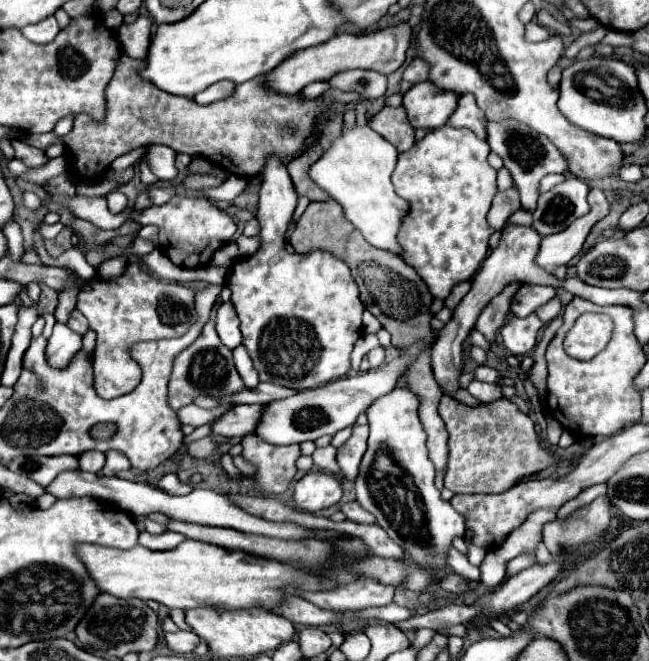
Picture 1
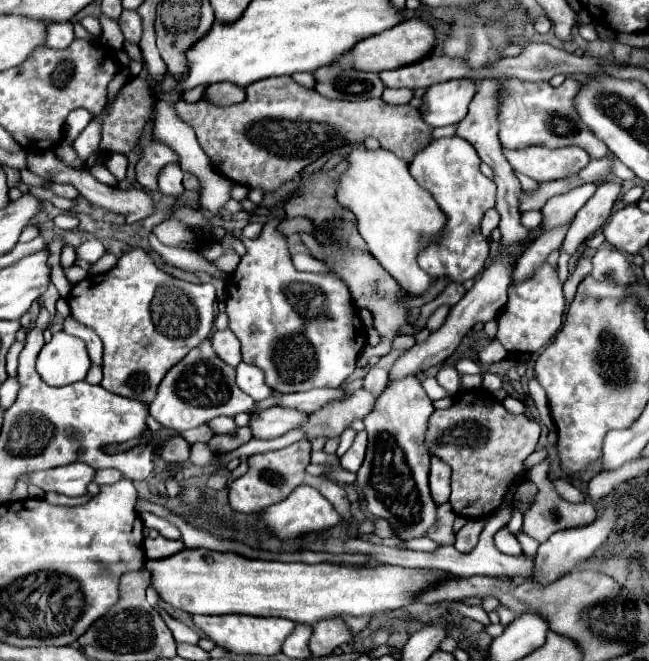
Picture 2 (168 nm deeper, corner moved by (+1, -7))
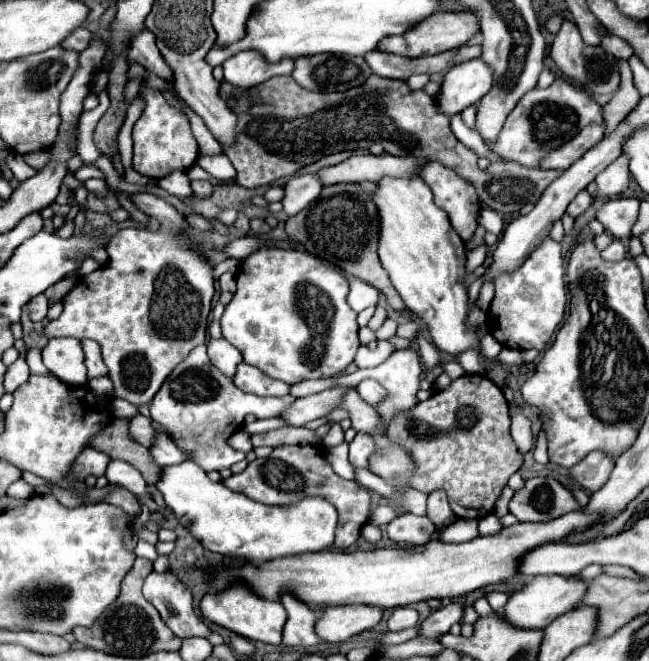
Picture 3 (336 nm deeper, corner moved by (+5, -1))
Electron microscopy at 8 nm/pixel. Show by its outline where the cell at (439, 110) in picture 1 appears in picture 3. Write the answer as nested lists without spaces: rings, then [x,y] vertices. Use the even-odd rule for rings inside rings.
[[[482,58],[462,62],[452,66],[446,74],[438,94],[438,104],[444,114],[458,114],[464,108],[480,102],[490,86],[492,68]]]

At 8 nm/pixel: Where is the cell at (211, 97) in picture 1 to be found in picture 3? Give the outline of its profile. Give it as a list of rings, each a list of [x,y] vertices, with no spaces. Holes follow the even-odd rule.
[[[244,50],[228,58],[224,64],[224,80],[236,86],[256,86],[272,76],[292,74],[294,60],[282,58],[280,62],[266,62],[266,58],[256,50]]]

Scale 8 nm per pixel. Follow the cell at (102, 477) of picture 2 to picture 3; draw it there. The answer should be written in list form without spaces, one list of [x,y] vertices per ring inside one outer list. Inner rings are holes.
[[[112,460],[108,464],[108,470],[106,470],[106,478],[110,484],[120,484],[124,488],[128,488],[130,492],[134,492],[136,496],[150,496],[150,490],[142,478],[142,474],[130,466],[128,462],[122,462],[122,460]]]

